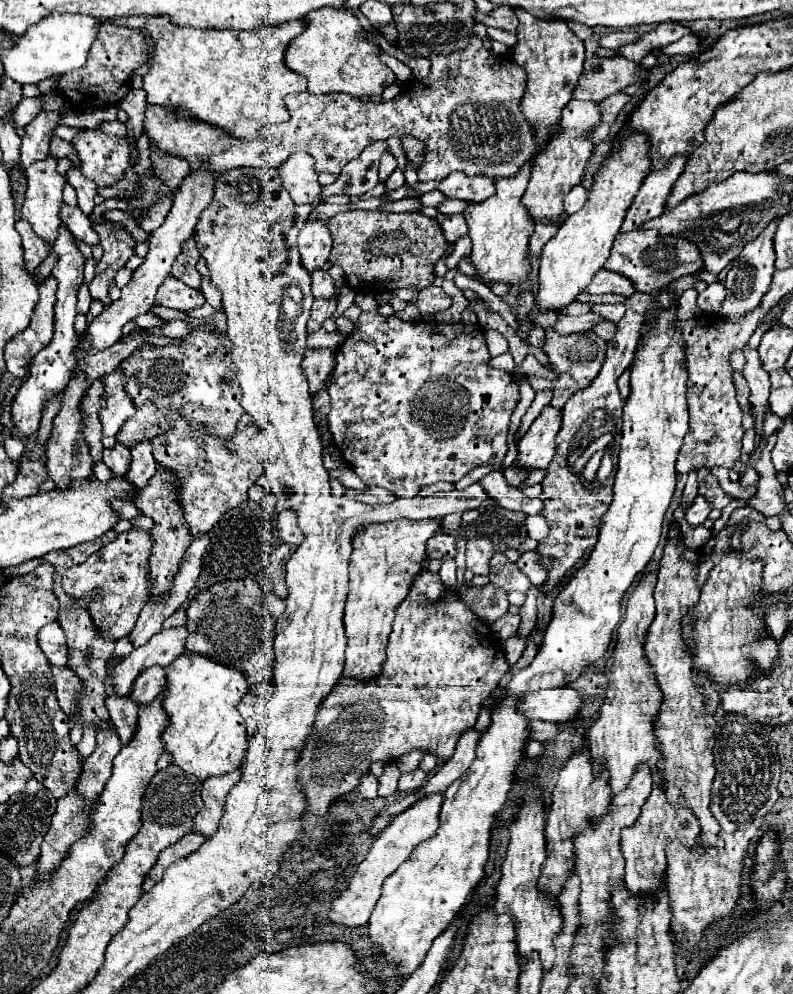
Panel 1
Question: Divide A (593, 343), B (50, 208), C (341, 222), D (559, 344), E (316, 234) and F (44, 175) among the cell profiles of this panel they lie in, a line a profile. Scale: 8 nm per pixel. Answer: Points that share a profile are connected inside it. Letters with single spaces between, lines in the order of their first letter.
A D
B F
C
E

